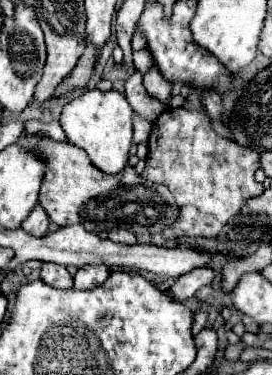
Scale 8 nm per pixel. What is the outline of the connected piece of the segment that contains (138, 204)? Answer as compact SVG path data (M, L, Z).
M24 133L18 145L32 149L48 165L40 185L40 205L48 213L50 221L54 221L58 227L80 223L86 231L92 233L122 227L136 235L152 235L162 233L178 217L178 205L174 203L170 191L164 185L154 185L142 179L134 167L124 169L118 173L118 177L106 175L90 163L84 149L72 143L52 141L48 137L30 137Z

